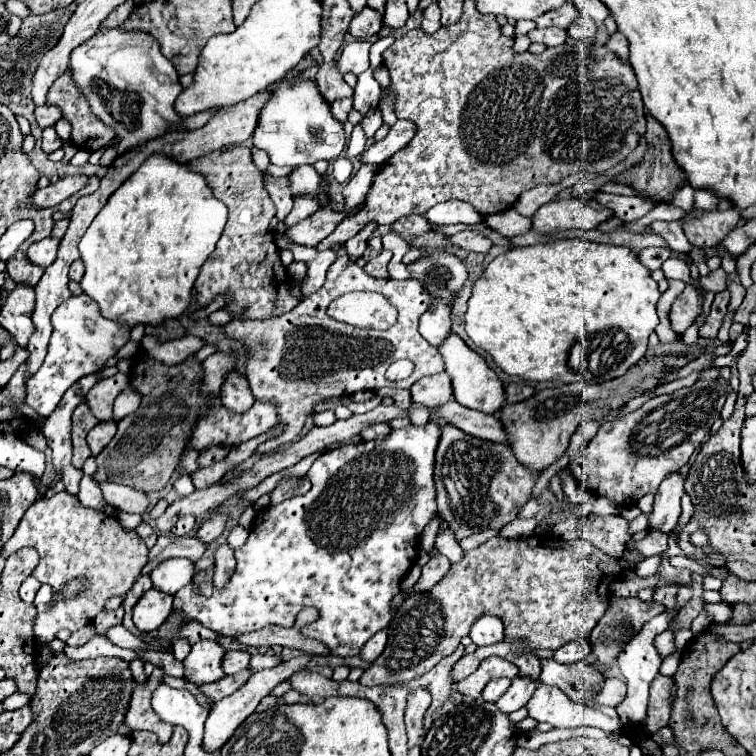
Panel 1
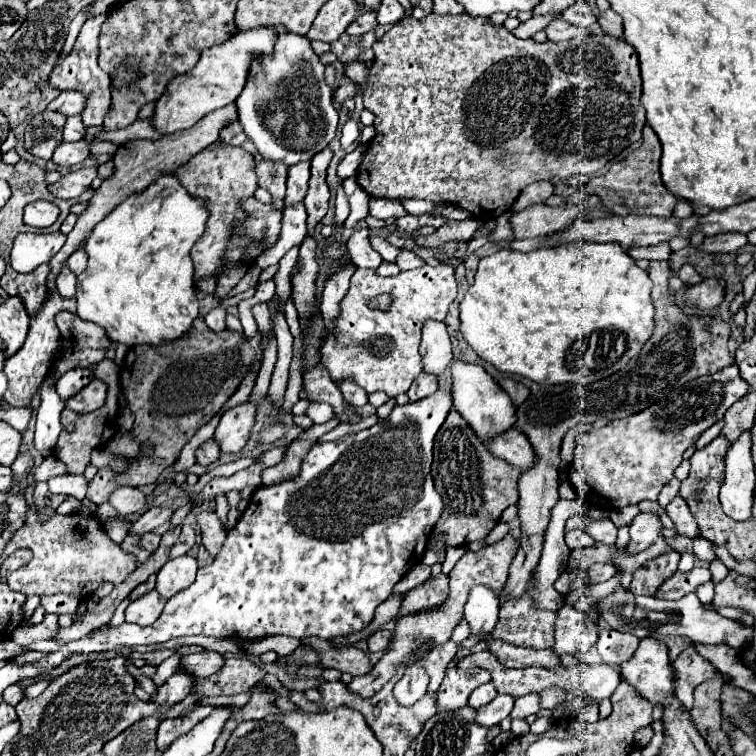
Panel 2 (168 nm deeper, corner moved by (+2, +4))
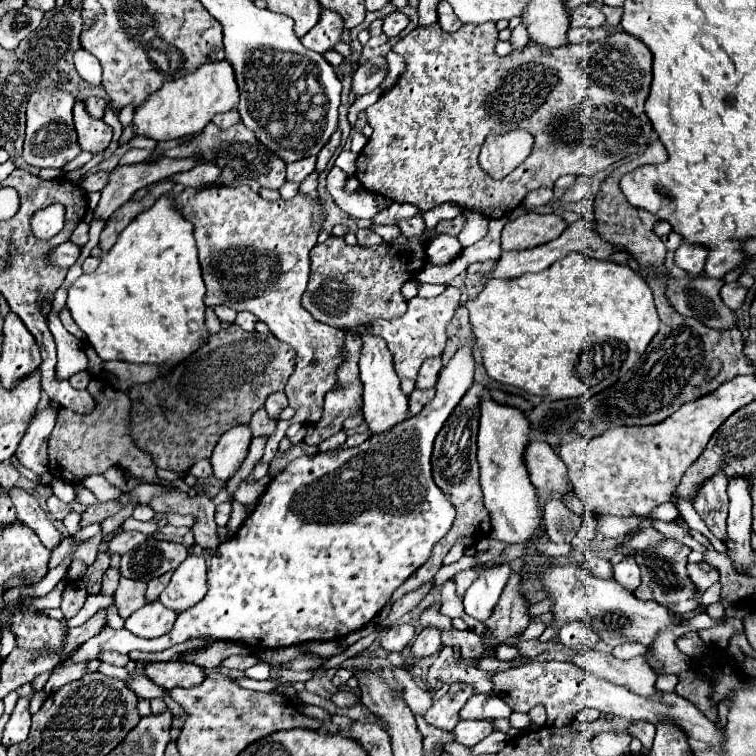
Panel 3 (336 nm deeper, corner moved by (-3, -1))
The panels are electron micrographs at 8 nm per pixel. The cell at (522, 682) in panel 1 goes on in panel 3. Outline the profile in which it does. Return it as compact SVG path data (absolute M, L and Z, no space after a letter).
M461 720L453 728L455 742L463 746L475 746L479 740L483 740L491 732L493 732L493 726L487 720Z

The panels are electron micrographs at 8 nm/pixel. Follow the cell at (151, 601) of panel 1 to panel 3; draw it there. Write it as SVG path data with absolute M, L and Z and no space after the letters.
M149 602L125 620L125 628L139 638L159 638L173 628L177 612L165 608L161 602Z

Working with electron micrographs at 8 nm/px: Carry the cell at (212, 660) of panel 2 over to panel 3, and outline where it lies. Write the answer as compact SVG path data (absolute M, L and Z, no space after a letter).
M173 660L173 662L145 662L145 672L143 672L151 682L163 688L173 688L173 686L197 686L205 680L203 668L197 664L189 664L183 660Z

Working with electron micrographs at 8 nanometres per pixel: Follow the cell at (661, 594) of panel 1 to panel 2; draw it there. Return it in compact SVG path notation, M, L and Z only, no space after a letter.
M676 551L672 553L666 553L666 555L660 555L648 563L644 563L640 569L640 575L638 579L632 581L632 587L630 591L634 595L654 595L656 589L676 573L676 567L678 567L678 561L680 561L680 555Z

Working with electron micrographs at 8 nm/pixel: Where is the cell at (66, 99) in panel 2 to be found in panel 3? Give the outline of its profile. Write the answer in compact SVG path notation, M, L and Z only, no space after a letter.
M89 96L89 98L85 100L85 108L87 108L87 112L89 112L93 118L103 118L105 108L107 108L107 100L103 100L103 98L95 98L95 96Z

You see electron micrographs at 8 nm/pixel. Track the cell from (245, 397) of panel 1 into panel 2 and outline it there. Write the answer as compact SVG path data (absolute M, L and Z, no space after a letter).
M252 401L240 403L222 413L214 433L214 439L220 443L222 453L238 453L246 445L250 429L254 425L254 415L256 405L252 405Z

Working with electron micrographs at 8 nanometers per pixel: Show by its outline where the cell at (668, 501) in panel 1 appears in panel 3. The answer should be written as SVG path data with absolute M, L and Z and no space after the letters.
M627 556L627 558L623 558L623 562L613 566L613 578L629 592L633 592L641 584L641 576L639 574L641 574L641 570L635 564L633 556Z

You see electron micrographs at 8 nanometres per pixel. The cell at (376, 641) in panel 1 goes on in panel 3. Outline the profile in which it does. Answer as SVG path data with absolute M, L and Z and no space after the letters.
M395 624L381 634L381 646L387 652L401 652L411 644L413 636L415 636L413 624Z

